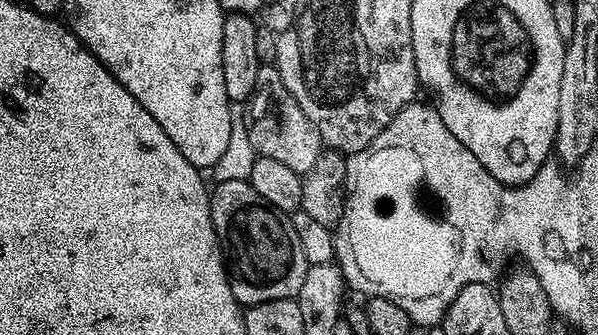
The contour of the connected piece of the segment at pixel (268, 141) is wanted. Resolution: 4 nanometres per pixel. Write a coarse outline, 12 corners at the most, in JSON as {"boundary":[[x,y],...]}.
{"boundary":[[277,65],[258,67],[244,122],[259,158],[303,175],[320,132],[284,88]]}

